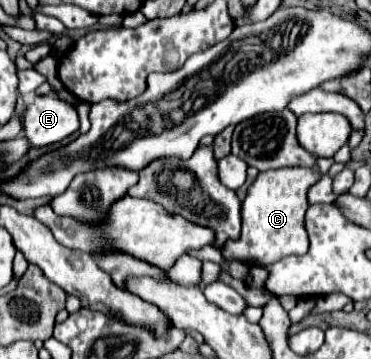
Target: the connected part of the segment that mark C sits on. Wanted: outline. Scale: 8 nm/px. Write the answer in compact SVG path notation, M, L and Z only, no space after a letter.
M289 167L277 171L259 173L251 183L249 193L241 205L241 235L235 241L225 241L221 255L227 261L237 261L243 265L273 265L287 255L303 255L309 249L309 239L305 233L305 211L307 189L319 179L313 169Z

